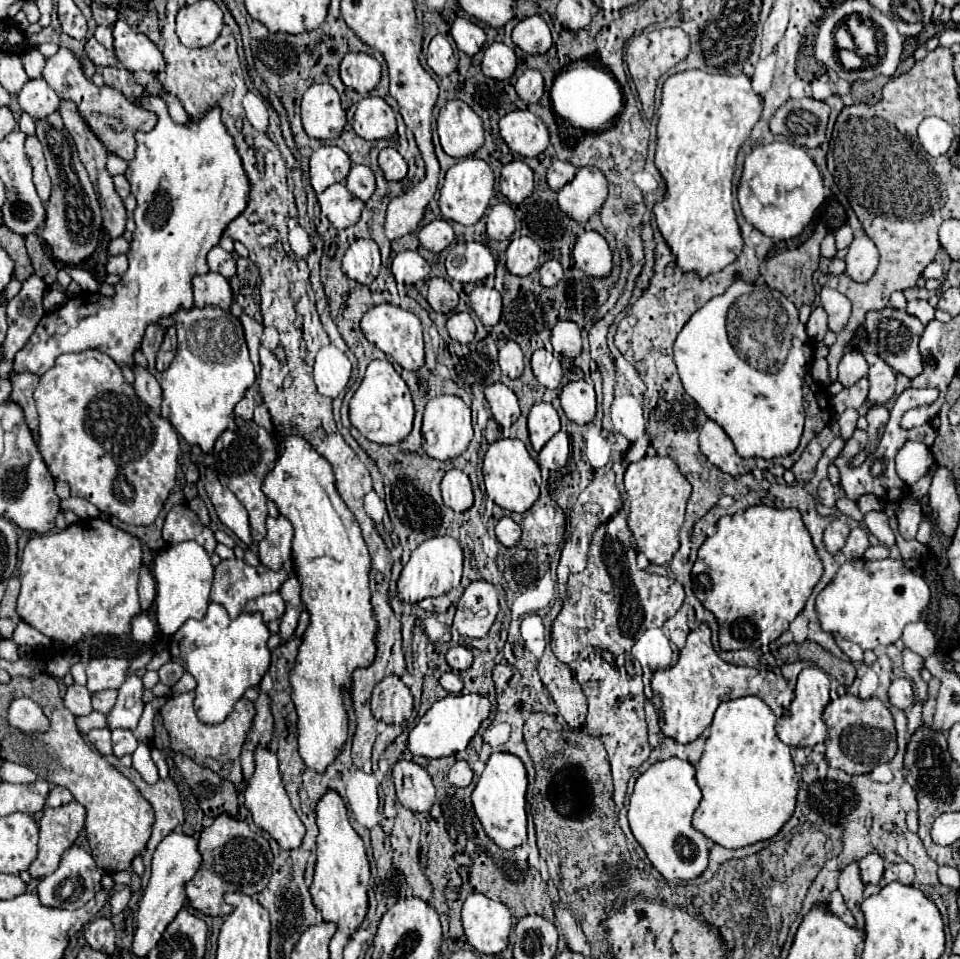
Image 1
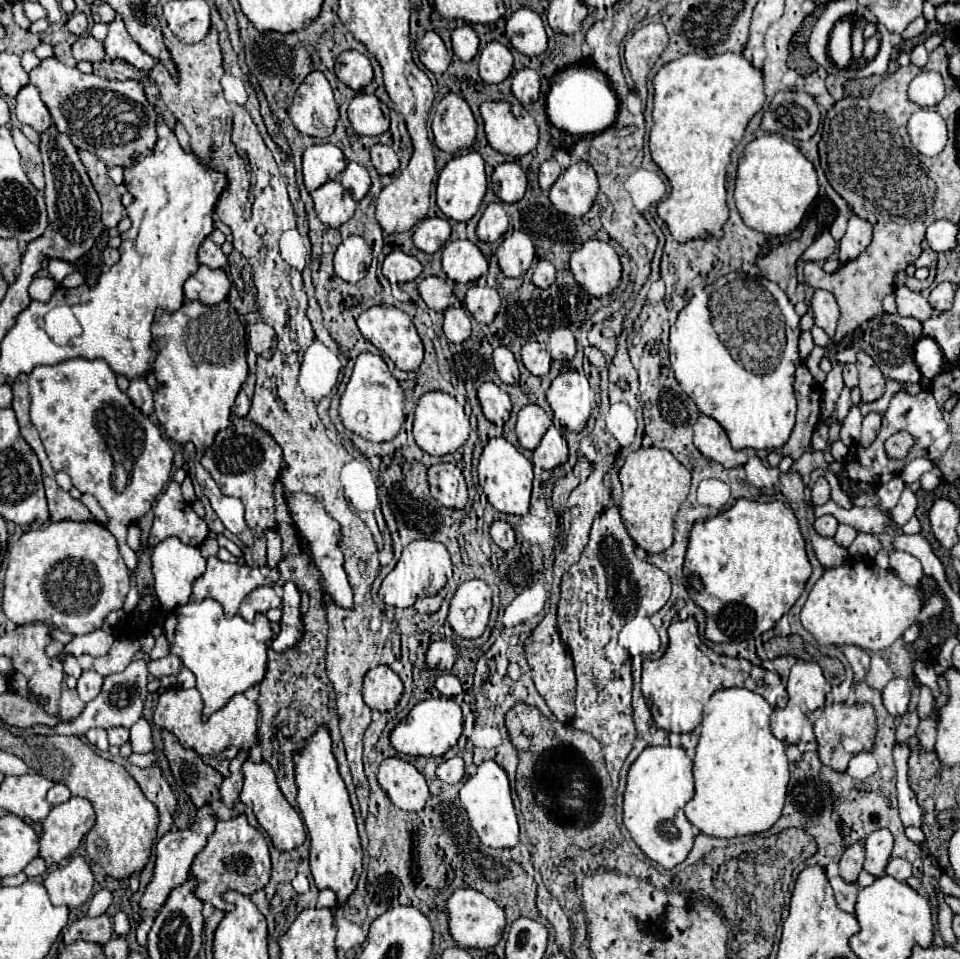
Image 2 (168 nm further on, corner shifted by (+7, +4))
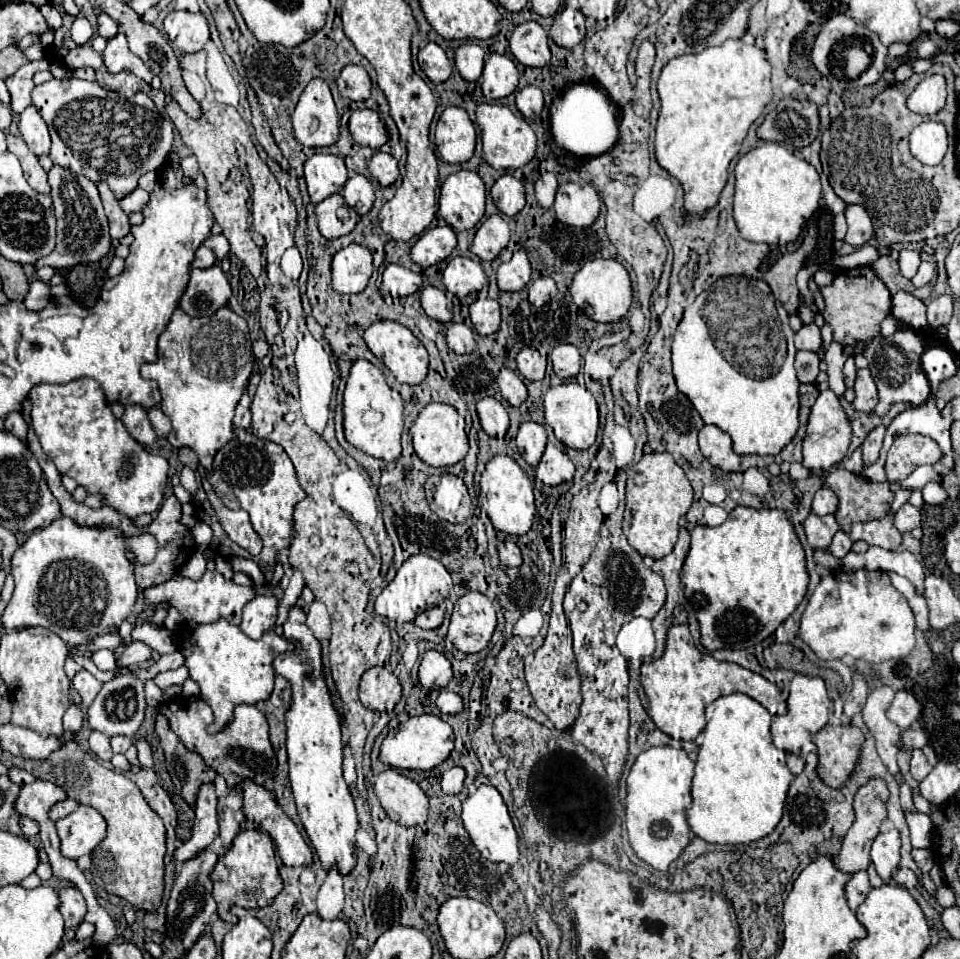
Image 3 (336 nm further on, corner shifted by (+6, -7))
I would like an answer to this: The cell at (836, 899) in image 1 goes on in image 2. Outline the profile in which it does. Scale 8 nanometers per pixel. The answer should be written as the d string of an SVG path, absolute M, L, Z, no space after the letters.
M839 875L831 879L831 887L835 891L835 899L839 903L839 907L847 913L855 911L855 901L857 901L857 891L859 891L859 883L847 883L843 881Z

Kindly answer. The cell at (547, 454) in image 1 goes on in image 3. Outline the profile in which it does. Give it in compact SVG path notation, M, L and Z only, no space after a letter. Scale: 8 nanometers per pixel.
M548 442L542 460L536 466L536 478L542 480L546 486L556 486L572 480L572 476L574 476L574 464L568 458L568 454L556 448L552 442Z

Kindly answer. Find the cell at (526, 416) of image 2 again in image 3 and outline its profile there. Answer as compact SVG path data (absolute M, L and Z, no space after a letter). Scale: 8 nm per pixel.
M536 422L520 424L516 444L518 444L518 452L522 454L522 458L530 466L536 466L542 458L544 446L546 446L546 428Z

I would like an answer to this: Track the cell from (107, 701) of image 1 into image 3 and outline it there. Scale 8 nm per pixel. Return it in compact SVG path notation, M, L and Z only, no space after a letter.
M80 670L80 672L74 676L72 684L74 684L74 688L78 690L78 694L82 696L82 706L84 706L84 708L88 708L88 706L94 702L96 694L98 694L100 688L102 688L102 682L98 682L98 680L96 680L90 672L86 672L86 670Z

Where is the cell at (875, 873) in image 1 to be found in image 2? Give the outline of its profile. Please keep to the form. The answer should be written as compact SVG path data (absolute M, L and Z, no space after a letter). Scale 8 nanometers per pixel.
M877 829L865 839L865 865L863 869L869 871L875 877L881 877L885 873L885 867L891 859L893 851L893 835L889 829Z

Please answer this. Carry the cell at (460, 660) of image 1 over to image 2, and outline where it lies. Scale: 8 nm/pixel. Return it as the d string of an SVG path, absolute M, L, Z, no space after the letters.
M441 639L441 641L433 641L427 649L425 655L425 663L431 669L439 669L439 671L451 671L453 663L455 663L455 649L449 641Z

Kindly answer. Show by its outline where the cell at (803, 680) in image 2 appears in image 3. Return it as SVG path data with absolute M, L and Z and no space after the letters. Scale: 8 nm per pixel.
M796 674L790 682L790 696L788 696L788 712L784 716L773 716L771 724L771 735L774 746L796 756L806 756L810 752L816 752L816 746L812 742L814 734L826 726L828 714L830 714L832 700L828 698L826 686L822 678L812 678L804 674Z

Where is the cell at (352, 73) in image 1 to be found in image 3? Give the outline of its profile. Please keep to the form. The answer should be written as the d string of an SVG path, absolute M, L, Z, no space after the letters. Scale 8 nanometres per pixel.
M354 64L344 66L344 70L340 72L336 84L338 84L338 90L344 98L350 98L354 102L370 98L372 82L370 82L368 72L362 66L354 66Z

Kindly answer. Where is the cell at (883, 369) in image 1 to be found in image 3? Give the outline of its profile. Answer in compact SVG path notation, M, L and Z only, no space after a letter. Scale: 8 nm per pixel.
M868 368L858 370L854 392L856 392L854 408L858 412L872 412L874 406L878 404L878 390L876 390L876 384L874 384L872 374L870 374Z

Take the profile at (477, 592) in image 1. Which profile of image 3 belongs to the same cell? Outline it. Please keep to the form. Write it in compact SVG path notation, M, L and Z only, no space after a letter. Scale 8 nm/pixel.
M468 592L454 604L448 638L460 652L480 652L488 646L494 628L496 612L492 602L480 592Z

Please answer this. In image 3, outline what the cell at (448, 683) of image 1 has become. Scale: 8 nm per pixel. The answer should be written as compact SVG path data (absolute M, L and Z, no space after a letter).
M440 690L438 700L436 700L436 706L438 706L440 712L444 712L444 714L458 714L458 712L464 710L462 698L460 698L456 692L450 692L450 690Z

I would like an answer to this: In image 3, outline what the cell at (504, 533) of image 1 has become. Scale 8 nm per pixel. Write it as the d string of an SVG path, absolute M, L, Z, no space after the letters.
M504 540L498 544L498 554L500 554L500 562L504 566L520 566L522 564L522 556L520 556L520 548L516 546L516 542L512 540Z

